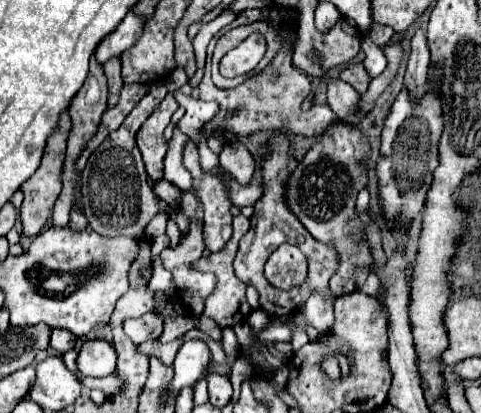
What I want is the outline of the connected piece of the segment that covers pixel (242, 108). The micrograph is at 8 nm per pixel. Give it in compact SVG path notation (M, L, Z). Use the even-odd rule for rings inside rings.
M280 31L280 35L282 35L282 47L276 53L276 57L272 59L272 63L264 71L260 71L258 75L250 77L246 83L242 83L234 89L218 89L212 83L210 71L206 71L206 75L202 77L202 81L198 85L200 99L220 103L220 115L216 115L216 119L206 129L208 135L212 135L212 131L216 127L224 125L228 131L240 133L240 135L248 135L254 131L282 129L290 130L294 136L311 137L321 135L330 124L336 121L336 114L327 104L323 105L323 108L312 106L306 113L300 109L300 103L310 95L310 81L306 74L298 71L292 65L292 47L290 47L292 37L284 31ZM226 115L230 115L230 117L226 117Z

